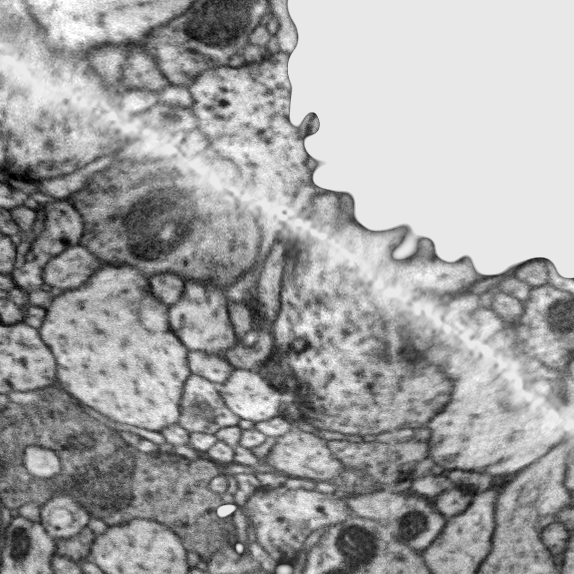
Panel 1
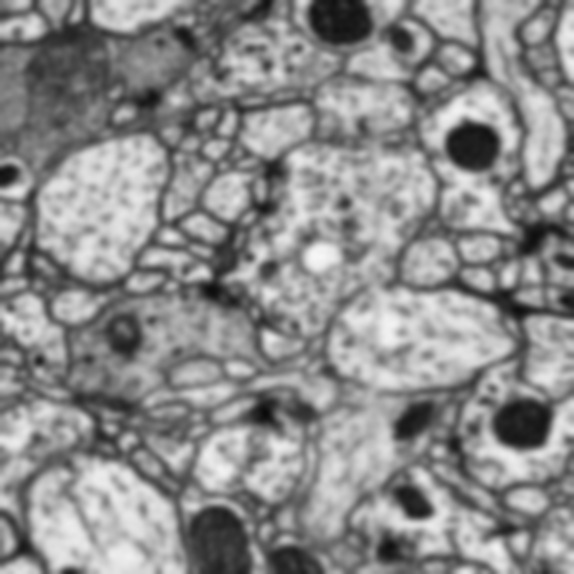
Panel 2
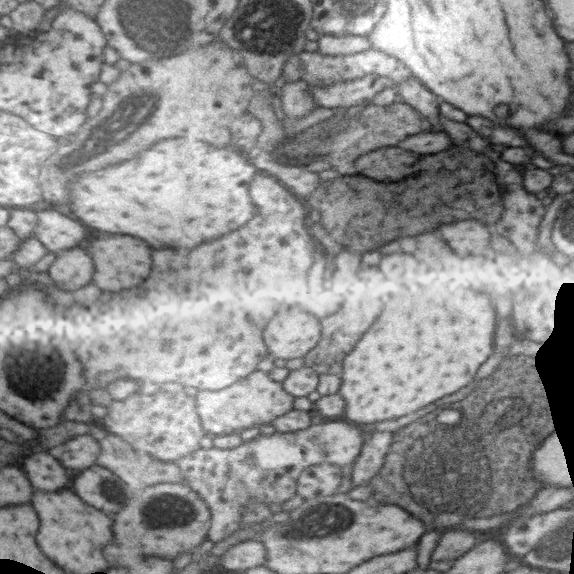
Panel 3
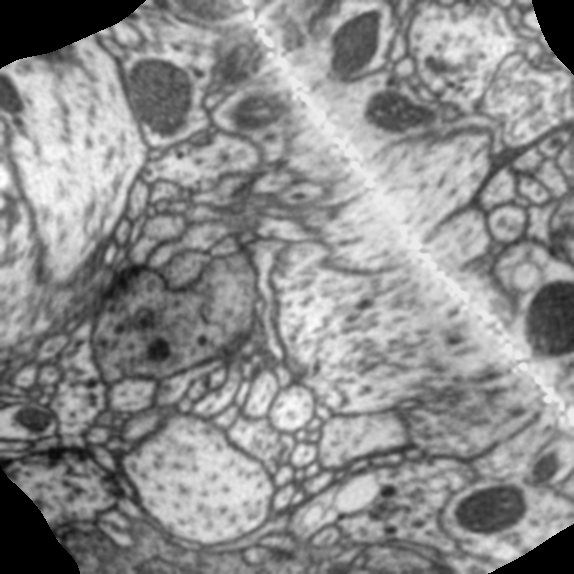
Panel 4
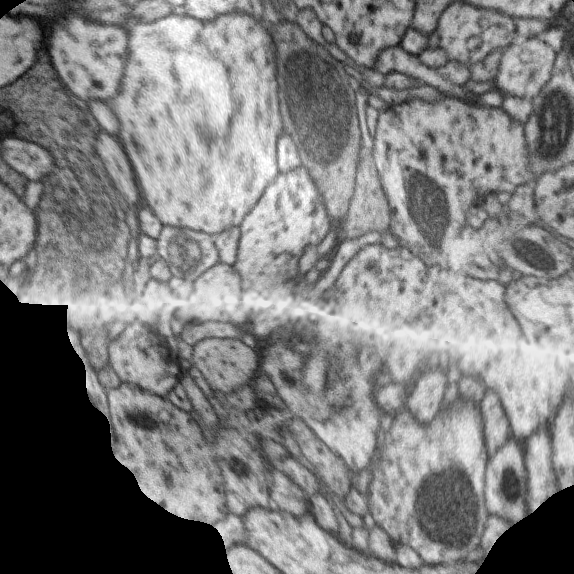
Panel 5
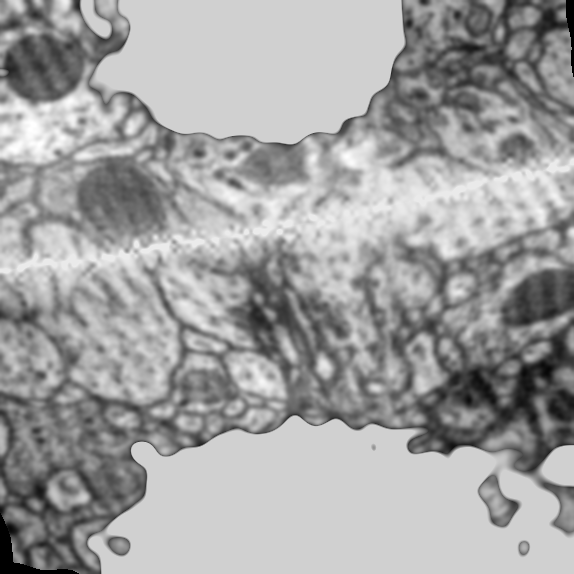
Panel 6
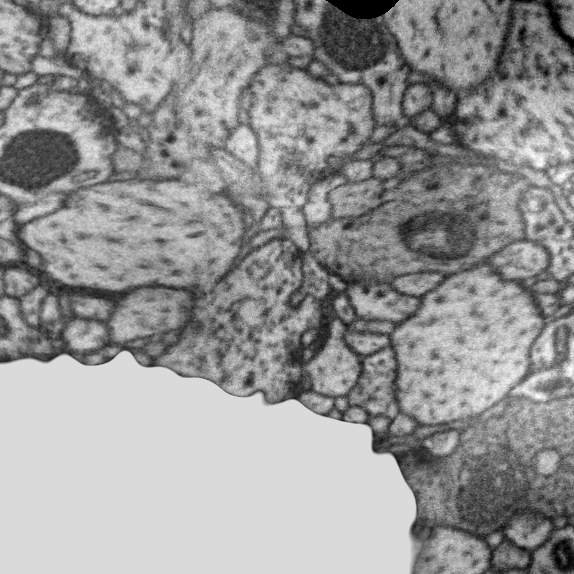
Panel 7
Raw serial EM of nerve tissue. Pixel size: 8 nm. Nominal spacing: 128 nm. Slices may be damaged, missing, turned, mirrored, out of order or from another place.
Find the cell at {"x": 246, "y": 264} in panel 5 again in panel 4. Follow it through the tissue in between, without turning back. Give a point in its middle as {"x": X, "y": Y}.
{"x": 211, "y": 405}

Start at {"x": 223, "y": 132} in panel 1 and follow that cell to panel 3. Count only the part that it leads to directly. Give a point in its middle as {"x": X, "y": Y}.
{"x": 314, "y": 69}

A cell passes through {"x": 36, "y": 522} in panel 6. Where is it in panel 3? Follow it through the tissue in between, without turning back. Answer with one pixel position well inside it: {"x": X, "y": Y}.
{"x": 480, "y": 566}

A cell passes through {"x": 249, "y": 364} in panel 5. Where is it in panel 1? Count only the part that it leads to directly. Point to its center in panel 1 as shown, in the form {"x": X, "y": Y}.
{"x": 300, "y": 454}

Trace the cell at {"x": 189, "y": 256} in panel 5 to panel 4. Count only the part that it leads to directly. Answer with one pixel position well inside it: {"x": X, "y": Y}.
{"x": 277, "y": 449}

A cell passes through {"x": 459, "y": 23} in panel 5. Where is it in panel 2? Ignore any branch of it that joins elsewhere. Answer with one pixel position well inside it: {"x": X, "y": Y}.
{"x": 221, "y": 538}

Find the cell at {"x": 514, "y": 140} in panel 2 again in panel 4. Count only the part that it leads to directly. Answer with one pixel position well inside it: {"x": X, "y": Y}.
{"x": 566, "y": 333}

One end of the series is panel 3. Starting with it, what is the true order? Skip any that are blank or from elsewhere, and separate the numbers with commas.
3, 4, 2, 7, 1, 6, 5

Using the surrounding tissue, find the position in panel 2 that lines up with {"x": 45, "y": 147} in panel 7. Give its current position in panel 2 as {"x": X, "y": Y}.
{"x": 515, "y": 433}

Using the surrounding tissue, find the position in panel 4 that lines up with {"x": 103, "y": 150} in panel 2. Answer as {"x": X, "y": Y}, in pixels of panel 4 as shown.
{"x": 215, "y": 531}

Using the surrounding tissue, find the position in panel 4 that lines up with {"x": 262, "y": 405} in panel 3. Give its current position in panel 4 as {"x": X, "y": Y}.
{"x": 342, "y": 448}

